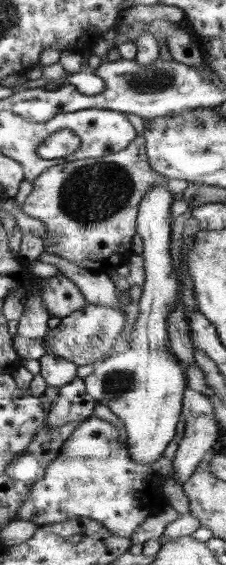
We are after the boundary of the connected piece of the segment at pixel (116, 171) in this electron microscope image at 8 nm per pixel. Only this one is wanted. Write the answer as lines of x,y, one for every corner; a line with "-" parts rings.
140,136
117,153
50,166
33,181
32,192
21,210
45,224
48,238
44,242
45,250
42,254
54,254
66,258
68,262
74,262
78,268
108,274
128,264
134,255
131,246
133,237
137,234
136,220
140,201
153,186
160,186
161,183
165,184
166,178
150,166
144,140

